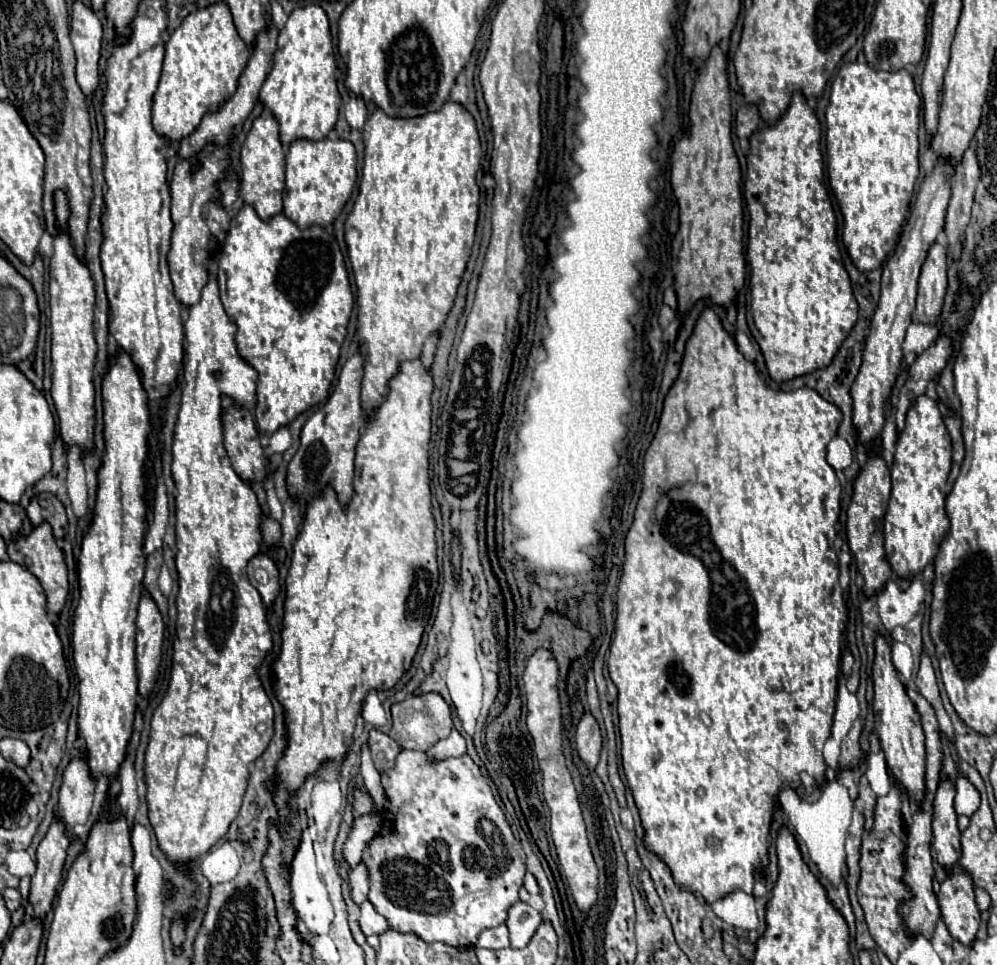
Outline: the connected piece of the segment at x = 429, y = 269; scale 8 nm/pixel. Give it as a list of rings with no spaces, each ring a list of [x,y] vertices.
[[[445,101],[439,111],[419,117],[391,117],[375,109],[365,121],[363,143],[359,195],[345,221],[345,241],[357,283],[359,347],[365,351],[361,397],[363,409],[371,415],[385,399],[387,383],[397,373],[401,361],[421,355],[425,339],[443,327],[453,307],[475,241],[479,213],[477,171],[483,153],[473,115],[455,101]]]

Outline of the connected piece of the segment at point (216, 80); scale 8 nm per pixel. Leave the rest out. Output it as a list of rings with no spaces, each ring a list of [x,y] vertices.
[[[225,1],[187,15],[165,45],[163,69],[151,107],[155,131],[169,141],[181,141],[185,135],[191,135],[205,113],[217,111],[233,95],[249,57],[251,49],[239,37]]]

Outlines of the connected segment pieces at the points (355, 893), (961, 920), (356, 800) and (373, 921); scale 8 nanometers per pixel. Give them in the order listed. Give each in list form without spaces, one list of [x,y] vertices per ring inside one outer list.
[[[357,865],[351,875],[349,875],[349,895],[353,903],[361,905],[367,899],[367,889],[369,889],[369,875],[365,875],[365,865]]]
[[[957,871],[953,879],[945,879],[937,899],[951,937],[971,947],[977,937],[981,917],[975,905],[975,893],[969,875],[965,871]]]
[[[355,789],[353,791],[353,817],[359,819],[361,815],[367,815],[375,809],[375,801],[369,791],[365,789]]]
[[[365,901],[359,909],[359,927],[363,931],[365,937],[369,935],[381,935],[387,931],[387,923],[385,923],[385,917],[379,915],[377,911],[373,911],[373,905],[369,901]]]

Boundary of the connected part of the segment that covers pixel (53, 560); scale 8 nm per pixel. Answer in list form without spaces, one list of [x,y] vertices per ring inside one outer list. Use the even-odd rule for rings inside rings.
[[[41,523],[41,527],[35,527],[29,537],[21,537],[21,539],[11,541],[7,545],[7,553],[9,553],[11,561],[19,563],[21,567],[25,567],[27,571],[31,571],[39,579],[39,583],[43,585],[45,595],[47,595],[47,611],[61,613],[61,609],[63,609],[63,605],[67,601],[69,581],[67,581],[67,567],[65,567],[63,553],[55,545],[55,539],[53,539],[49,523]]]

